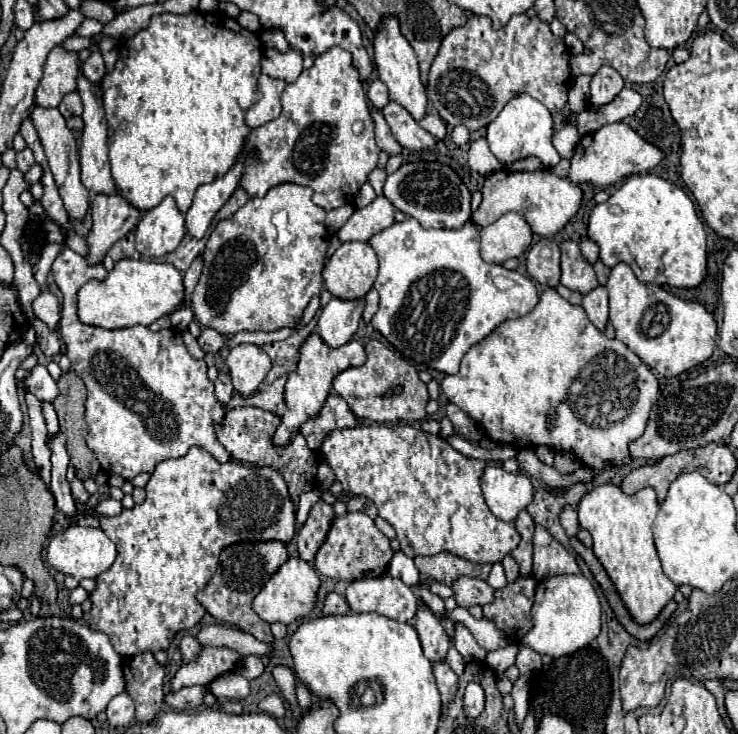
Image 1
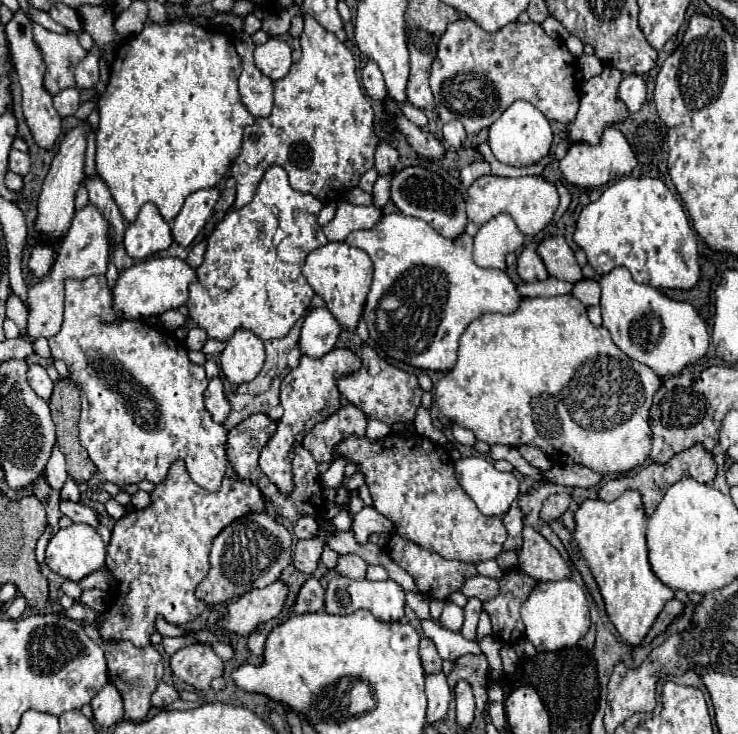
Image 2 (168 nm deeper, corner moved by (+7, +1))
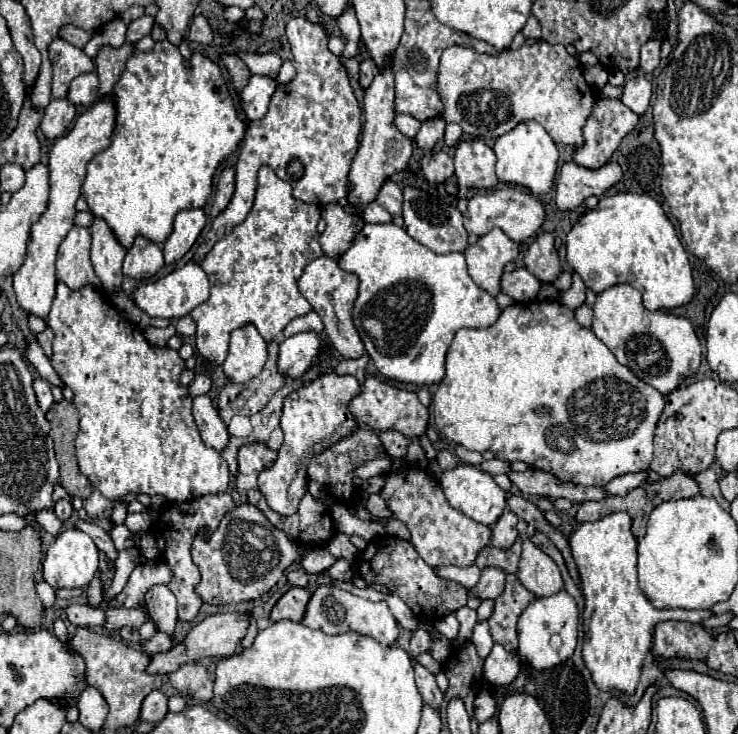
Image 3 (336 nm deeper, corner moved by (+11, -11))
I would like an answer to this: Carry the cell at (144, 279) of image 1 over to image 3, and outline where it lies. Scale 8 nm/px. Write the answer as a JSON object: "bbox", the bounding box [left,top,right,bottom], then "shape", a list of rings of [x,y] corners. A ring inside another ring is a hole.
{"bbox":[133,262,209,320],"shape":[[[189,262],[183,268],[177,268],[171,274],[159,278],[155,282],[145,282],[133,290],[133,302],[145,314],[155,316],[155,318],[169,318],[169,320],[187,316],[195,306],[203,304],[207,298],[209,298],[209,280],[207,280],[205,272],[201,270],[201,266],[195,262]]]}

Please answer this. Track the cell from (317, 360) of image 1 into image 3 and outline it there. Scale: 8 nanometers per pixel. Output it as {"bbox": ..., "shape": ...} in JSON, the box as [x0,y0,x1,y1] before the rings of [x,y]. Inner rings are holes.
{"bbox":[259,372,359,514],"shape":[[[325,372],[309,384],[293,390],[283,402],[281,428],[285,434],[283,446],[277,452],[277,460],[271,468],[265,468],[259,476],[259,490],[267,504],[279,514],[293,514],[301,496],[307,492],[307,464],[313,456],[333,446],[341,438],[349,436],[357,424],[349,412],[349,400],[359,392],[359,382],[353,376],[339,376],[337,372]]]}

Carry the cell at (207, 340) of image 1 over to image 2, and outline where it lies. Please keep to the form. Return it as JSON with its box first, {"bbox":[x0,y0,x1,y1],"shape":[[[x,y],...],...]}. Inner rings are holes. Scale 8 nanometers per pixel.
{"bbox":[185,328,207,350],"shape":[[[191,328],[191,330],[189,330],[189,336],[187,336],[187,340],[185,340],[185,346],[187,346],[189,350],[201,350],[205,342],[207,342],[205,330],[203,330],[203,328]]]}

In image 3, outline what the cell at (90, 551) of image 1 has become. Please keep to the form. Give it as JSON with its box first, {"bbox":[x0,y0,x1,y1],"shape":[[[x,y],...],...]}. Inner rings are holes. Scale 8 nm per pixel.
{"bbox":[43,528,99,588],"shape":[[[67,528],[55,538],[55,542],[45,552],[43,578],[53,588],[83,588],[93,580],[97,568],[99,568],[99,550],[91,540],[91,536],[87,536],[81,530]]]}

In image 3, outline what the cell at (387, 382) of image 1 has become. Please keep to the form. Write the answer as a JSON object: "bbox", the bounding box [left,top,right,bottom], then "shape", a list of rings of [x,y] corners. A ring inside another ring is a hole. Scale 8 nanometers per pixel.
{"bbox":[349,376,429,440],"shape":[[[375,376],[365,378],[365,384],[361,386],[361,392],[349,402],[349,410],[357,420],[367,424],[369,428],[379,430],[379,432],[397,430],[403,436],[407,436],[409,440],[419,438],[427,430],[427,420],[429,420],[429,410],[419,402],[415,392],[391,386],[387,382],[377,380]]]}

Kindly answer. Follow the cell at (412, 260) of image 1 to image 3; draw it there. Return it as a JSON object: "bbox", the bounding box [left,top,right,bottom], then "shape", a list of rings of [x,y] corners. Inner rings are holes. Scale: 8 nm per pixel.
{"bbox":[339,224,501,386],"shape":[[[365,224],[357,234],[353,246],[339,258],[345,272],[359,276],[359,296],[353,308],[353,322],[365,342],[365,350],[385,378],[399,382],[431,386],[445,376],[445,356],[453,336],[461,328],[487,328],[495,324],[501,308],[495,296],[479,288],[467,272],[465,256],[461,252],[435,254],[427,246],[413,240],[403,228],[389,224]]]}

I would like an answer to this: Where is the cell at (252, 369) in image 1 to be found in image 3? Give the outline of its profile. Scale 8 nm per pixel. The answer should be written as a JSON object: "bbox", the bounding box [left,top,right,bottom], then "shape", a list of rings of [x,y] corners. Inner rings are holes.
{"bbox":[223,324,267,384],"shape":[[[253,324],[231,332],[229,356],[223,362],[225,376],[235,384],[245,384],[255,378],[267,360],[267,342],[259,336]]]}

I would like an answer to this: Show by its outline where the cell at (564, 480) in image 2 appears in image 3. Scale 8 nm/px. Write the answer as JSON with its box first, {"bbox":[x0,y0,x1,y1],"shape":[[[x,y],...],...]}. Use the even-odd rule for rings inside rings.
{"bbox":[603,472,647,496],"shape":[[[639,472],[639,474],[625,474],[625,476],[617,476],[613,478],[609,484],[603,486],[603,490],[607,494],[617,494],[617,496],[625,496],[629,490],[645,484],[647,480],[647,474],[645,472]]]}

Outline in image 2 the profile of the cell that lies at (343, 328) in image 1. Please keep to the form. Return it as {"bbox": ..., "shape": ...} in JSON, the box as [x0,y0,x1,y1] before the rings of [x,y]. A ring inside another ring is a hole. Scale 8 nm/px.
{"bbox":[299,306,341,358],"shape":[[[323,306],[317,310],[311,310],[301,326],[299,334],[299,350],[305,356],[321,358],[329,350],[333,350],[337,338],[339,338],[341,326],[331,316],[331,312]]]}

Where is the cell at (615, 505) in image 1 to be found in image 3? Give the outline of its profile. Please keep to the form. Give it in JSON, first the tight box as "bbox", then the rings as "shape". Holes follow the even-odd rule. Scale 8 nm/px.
{"bbox":[569,512,709,694],"shape":[[[613,512],[597,522],[583,522],[571,534],[569,546],[579,568],[581,590],[585,596],[583,614],[583,658],[593,674],[597,688],[621,690],[633,694],[639,684],[643,658],[651,648],[651,636],[657,622],[689,620],[701,622],[709,618],[709,610],[679,610],[655,608],[637,584],[637,540],[631,532],[631,516]]]}

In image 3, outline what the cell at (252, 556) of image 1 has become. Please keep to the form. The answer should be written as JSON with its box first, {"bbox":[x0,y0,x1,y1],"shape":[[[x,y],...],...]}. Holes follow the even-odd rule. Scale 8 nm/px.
{"bbox":[191,504,299,606],"shape":[[[243,504],[227,512],[209,542],[199,534],[191,554],[203,576],[195,590],[203,602],[217,606],[261,600],[299,556],[297,544],[275,528],[253,504]]]}

